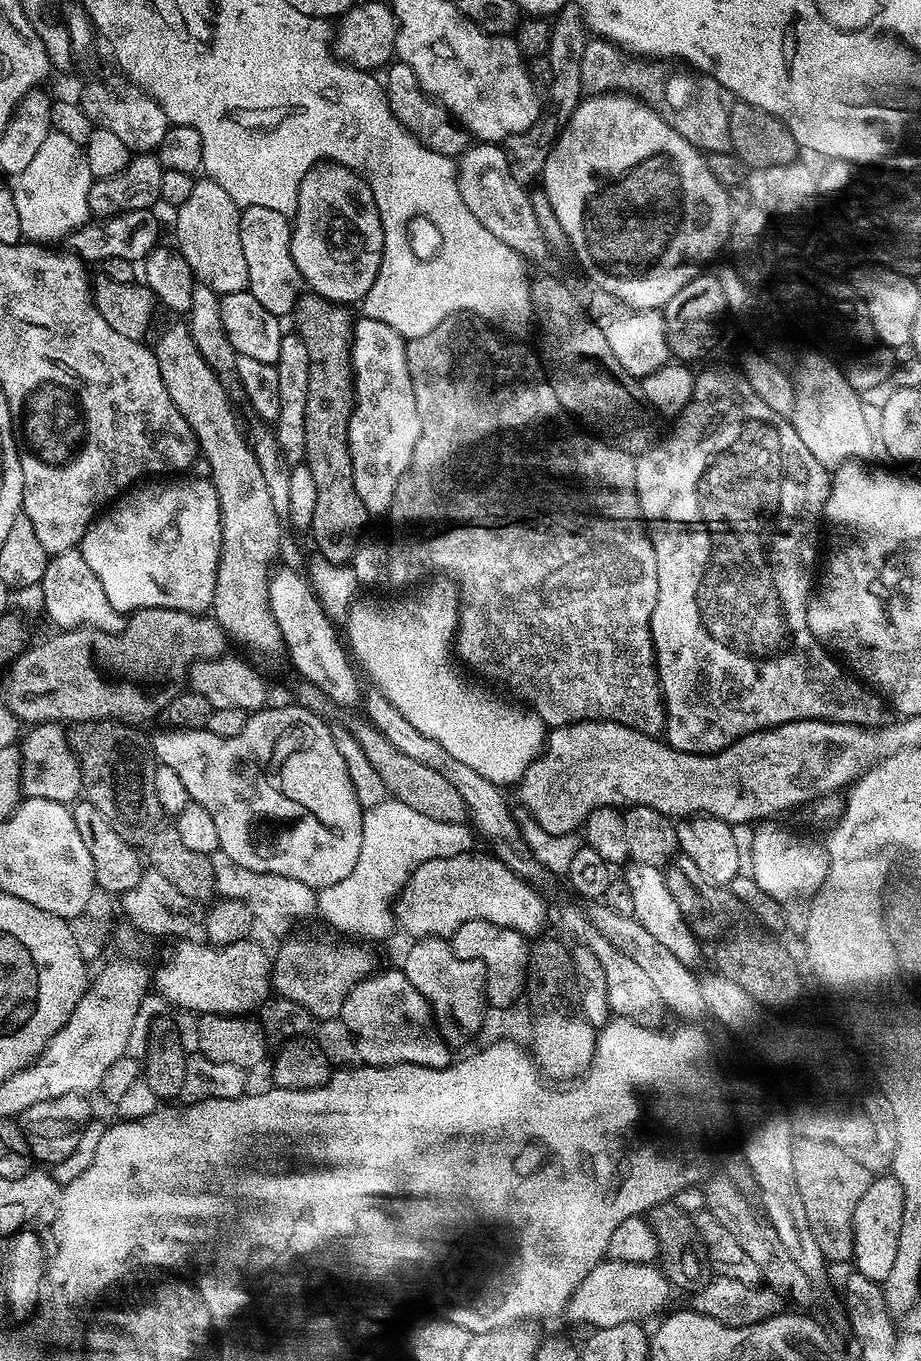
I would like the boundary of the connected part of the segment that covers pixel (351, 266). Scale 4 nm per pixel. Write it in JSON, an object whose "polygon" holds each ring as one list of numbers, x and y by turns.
{"polygon":[[324,167,309,172,296,191,288,238,290,264,322,299,332,304,359,305,374,286,386,238,377,213,363,212,359,202,352,200,352,192,362,188,357,173,347,167]]}

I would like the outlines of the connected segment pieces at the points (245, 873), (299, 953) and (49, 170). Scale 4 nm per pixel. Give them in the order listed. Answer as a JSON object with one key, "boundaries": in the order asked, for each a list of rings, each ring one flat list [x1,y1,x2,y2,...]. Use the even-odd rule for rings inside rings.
{"boundaries":[[[239,864,236,868,224,868,220,872,220,877,216,879,217,889,227,897,235,897,243,901,245,906,252,909,252,919,258,925,269,928,272,932,284,932,291,926,294,920,304,920,307,916,316,916,317,907,317,889,306,882,298,882,298,878,286,878,282,874,273,872,255,872]],[[288,940,280,949,270,964,270,980,282,988,283,992,295,1005,313,1012,316,1016,333,1016,338,1012,338,1005,347,995,349,988,359,979,363,979,373,971,372,956,360,944,351,944,348,940]],[[38,150,34,154,33,161,15,181,16,192,11,193,12,207,16,218,16,228,19,235,28,240,33,240,36,244,52,244,55,240,67,241,71,237,74,229,85,223,89,219,88,195,92,192,92,172,93,169,87,163,80,164,56,164,48,152]]]}

